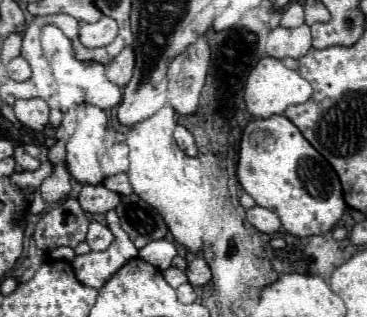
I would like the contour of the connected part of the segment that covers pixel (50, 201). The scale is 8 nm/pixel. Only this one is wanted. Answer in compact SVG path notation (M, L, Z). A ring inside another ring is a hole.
M72 111L66 113L64 121L56 131L56 143L48 151L48 159L54 159L54 171L40 185L40 193L42 193L42 199L46 201L46 205L54 205L64 201L72 191L70 173L66 171L66 149L64 147L66 147L66 141L70 137L72 125L76 125L74 113ZM64 121L72 121L72 123L64 123Z

